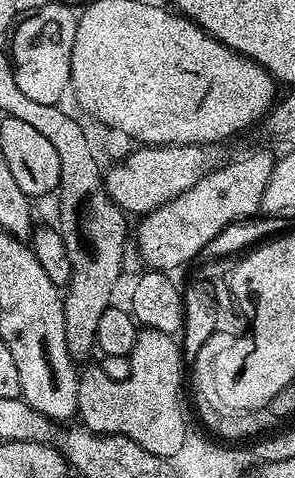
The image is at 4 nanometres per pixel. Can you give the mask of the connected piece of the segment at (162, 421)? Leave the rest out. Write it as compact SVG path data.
M141 328L129 355L131 374L126 380L112 380L98 375L97 388L83 386L79 390L77 416L91 432L125 435L151 454L172 458L185 442L187 427L181 413L182 349L167 332Z

